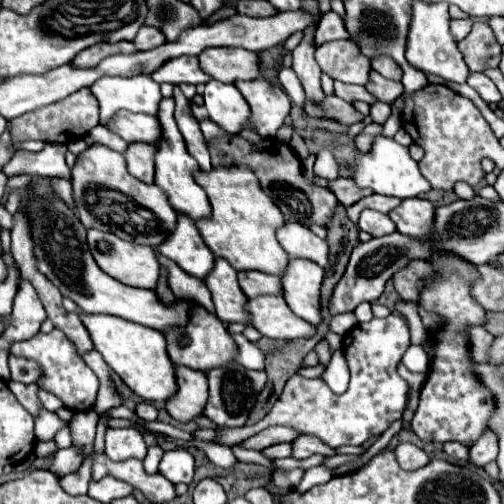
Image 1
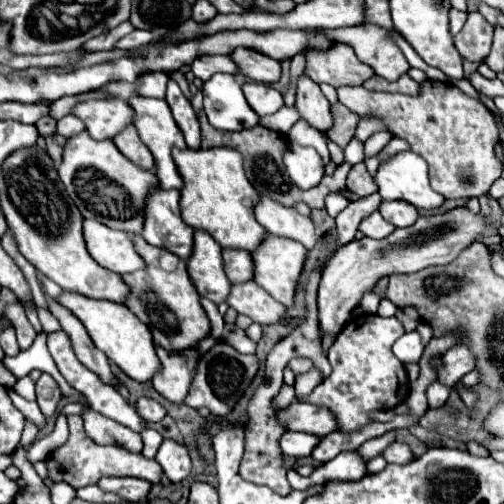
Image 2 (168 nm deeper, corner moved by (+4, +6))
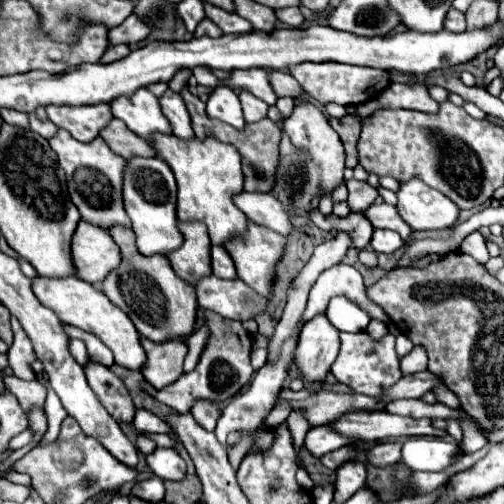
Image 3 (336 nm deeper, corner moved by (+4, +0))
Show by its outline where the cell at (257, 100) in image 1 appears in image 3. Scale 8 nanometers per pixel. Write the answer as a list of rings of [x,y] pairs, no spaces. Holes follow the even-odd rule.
[[[240,92],[240,102],[242,102],[242,110],[244,110],[244,118],[246,122],[258,122],[262,118],[266,118],[268,114],[268,104],[258,100],[254,94],[250,92]]]

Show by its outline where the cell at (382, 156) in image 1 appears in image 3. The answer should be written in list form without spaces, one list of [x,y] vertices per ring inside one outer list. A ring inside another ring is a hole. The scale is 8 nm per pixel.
[[[418,178],[400,184],[396,196],[398,212],[412,230],[444,230],[458,218],[458,206]]]

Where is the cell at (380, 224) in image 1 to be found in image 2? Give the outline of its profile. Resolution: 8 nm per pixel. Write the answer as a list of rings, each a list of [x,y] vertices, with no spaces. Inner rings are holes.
[[[378,212],[370,214],[370,218],[362,220],[362,226],[360,230],[368,236],[368,238],[376,238],[376,240],[382,240],[386,236],[390,236],[394,232],[394,226],[390,222],[386,222]]]

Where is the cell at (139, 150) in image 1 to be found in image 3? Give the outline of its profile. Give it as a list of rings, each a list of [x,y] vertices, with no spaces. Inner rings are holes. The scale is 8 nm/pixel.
[[[114,118],[102,132],[100,136],[106,140],[106,144],[110,146],[110,150],[126,160],[130,160],[130,156],[142,156],[142,158],[152,158],[156,156],[154,148],[140,136],[134,136],[134,132],[128,130],[126,124],[122,124],[122,120]]]

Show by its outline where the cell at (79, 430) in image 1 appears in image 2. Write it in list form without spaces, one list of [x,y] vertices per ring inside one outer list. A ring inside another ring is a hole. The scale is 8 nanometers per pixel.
[[[78,414],[68,416],[68,428],[70,428],[70,436],[68,436],[66,444],[62,444],[60,448],[54,448],[50,452],[50,456],[44,460],[48,466],[48,476],[52,482],[62,480],[62,482],[70,484],[72,488],[82,488],[82,486],[98,482],[102,476],[136,476],[136,478],[146,478],[152,484],[156,484],[160,480],[162,468],[158,466],[156,460],[148,460],[142,454],[126,452],[120,446],[96,444],[92,438],[86,436],[84,426],[82,426],[82,418]]]

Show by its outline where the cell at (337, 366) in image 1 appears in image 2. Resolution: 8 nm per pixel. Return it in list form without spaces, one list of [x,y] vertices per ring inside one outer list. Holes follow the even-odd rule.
[[[312,368],[310,372],[302,374],[302,376],[296,376],[296,398],[306,398],[308,394],[312,394],[312,390],[322,382],[322,376],[316,368]]]

